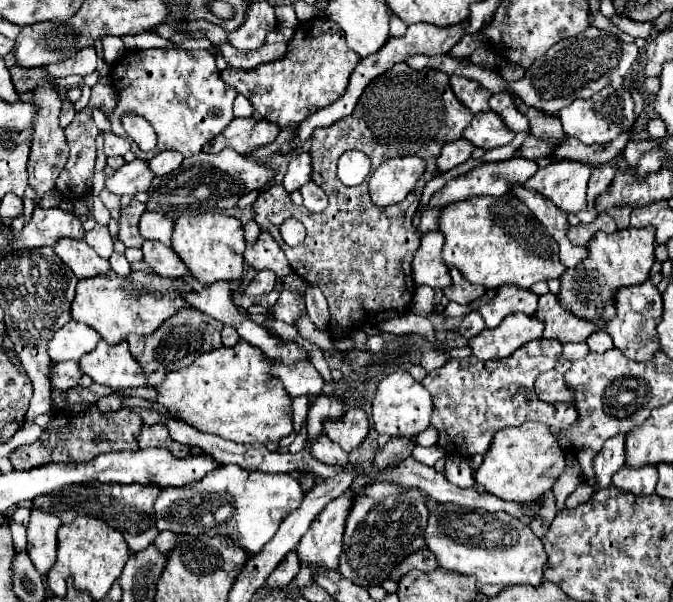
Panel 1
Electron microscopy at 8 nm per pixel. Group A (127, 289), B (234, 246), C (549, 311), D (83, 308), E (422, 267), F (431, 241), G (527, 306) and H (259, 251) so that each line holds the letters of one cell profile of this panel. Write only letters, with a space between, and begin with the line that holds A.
A D
B
C
E F
G
H

